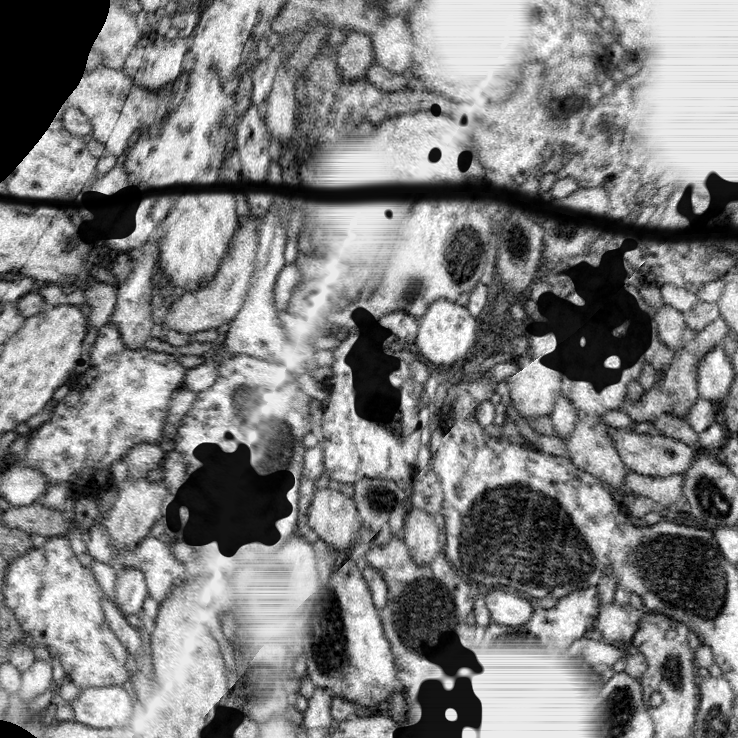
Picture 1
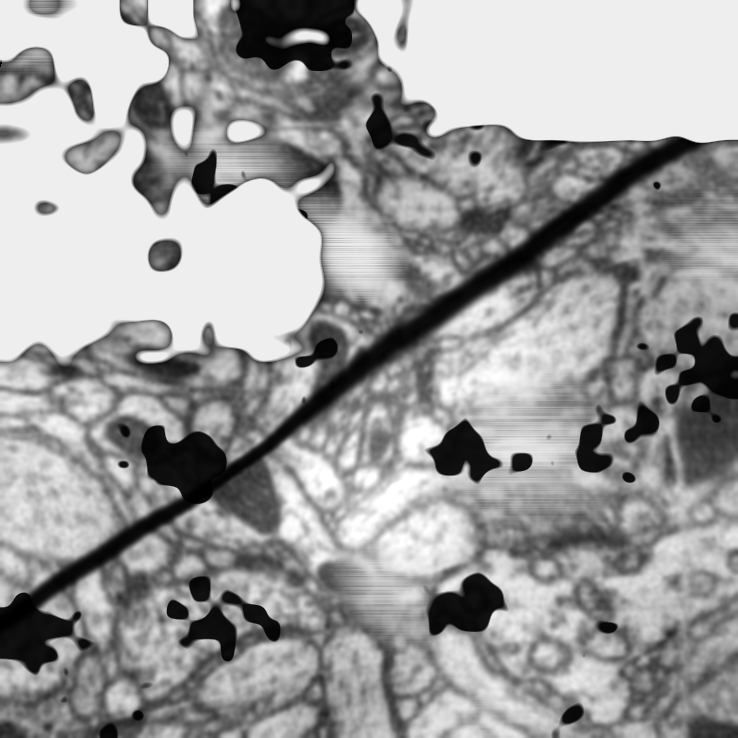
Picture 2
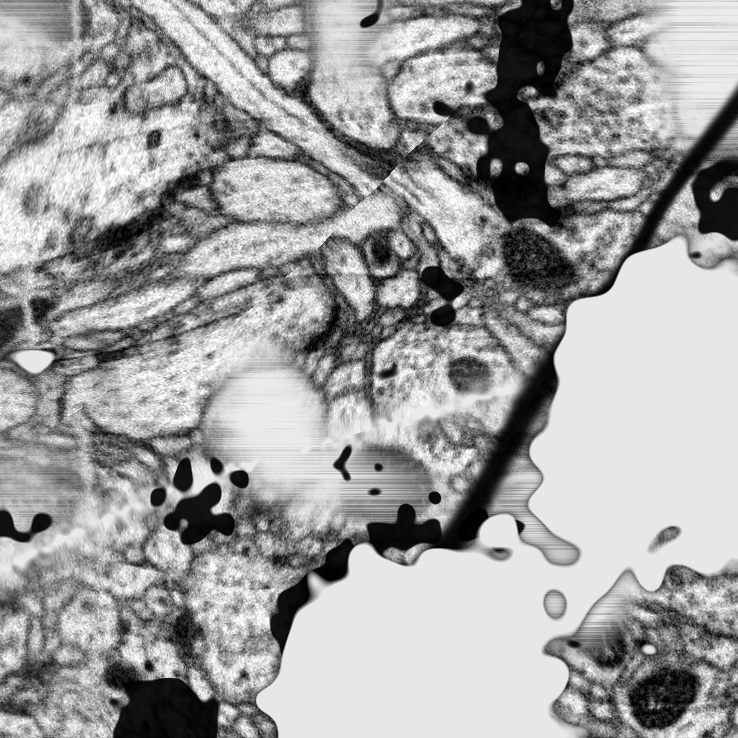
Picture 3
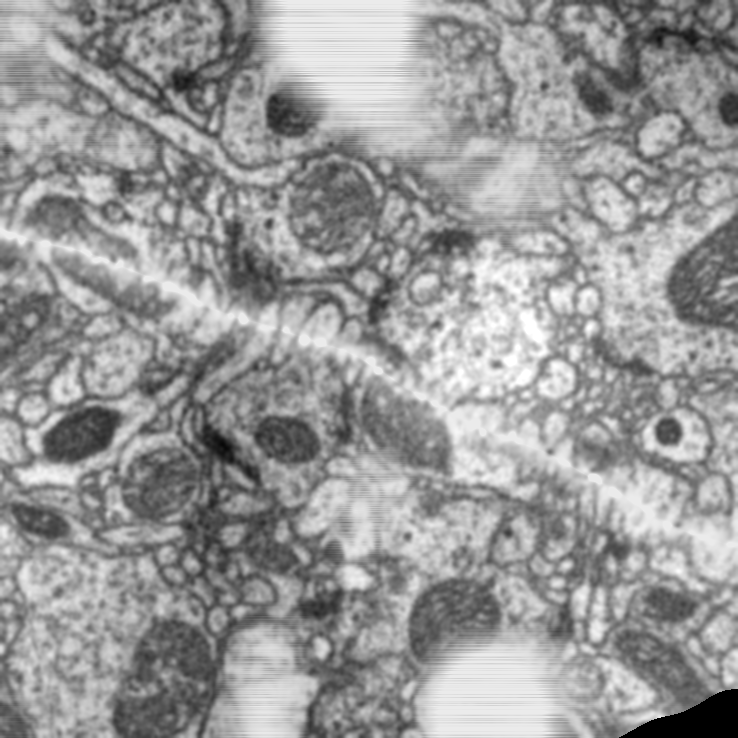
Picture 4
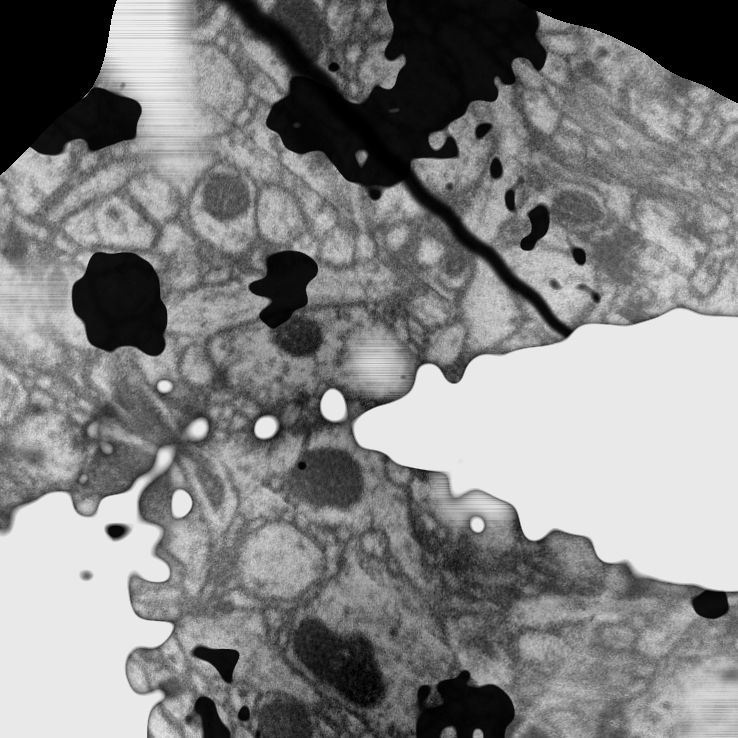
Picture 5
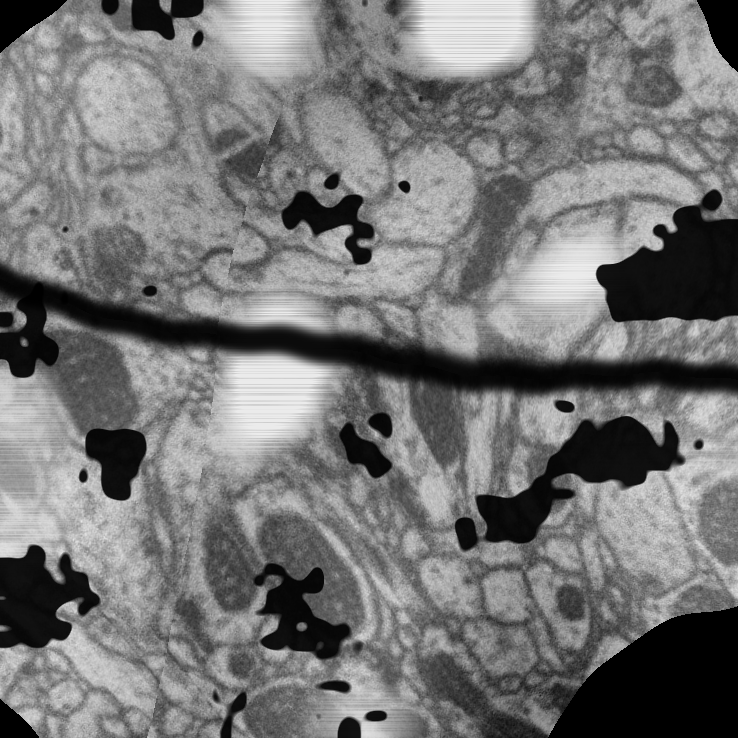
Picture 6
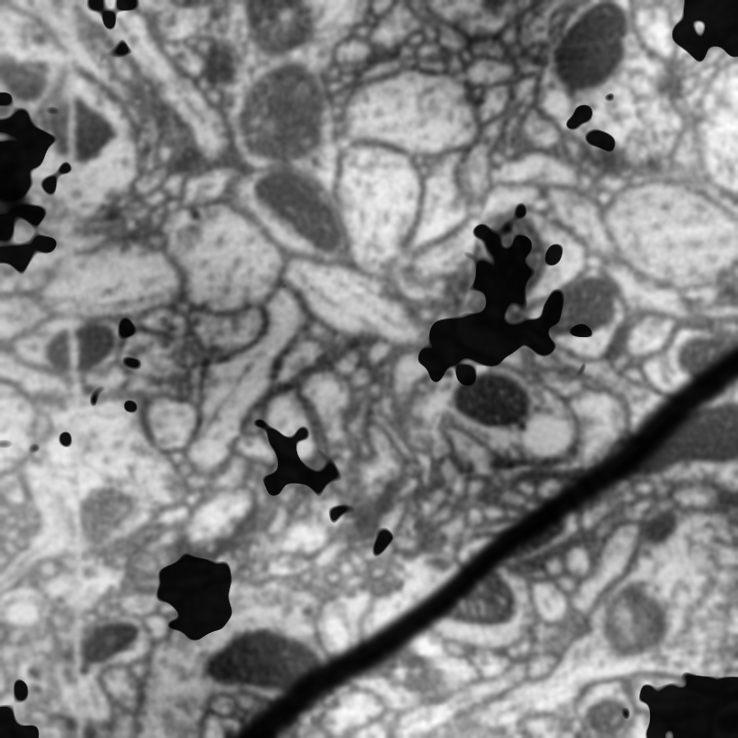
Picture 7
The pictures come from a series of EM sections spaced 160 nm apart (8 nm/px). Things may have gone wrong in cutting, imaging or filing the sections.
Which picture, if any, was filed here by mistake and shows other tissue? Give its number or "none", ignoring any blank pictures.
4

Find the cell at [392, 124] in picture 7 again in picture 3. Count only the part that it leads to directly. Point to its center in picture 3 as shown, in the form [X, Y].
[445, 86]

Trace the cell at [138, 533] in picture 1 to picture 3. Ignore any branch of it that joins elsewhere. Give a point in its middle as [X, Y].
[608, 183]

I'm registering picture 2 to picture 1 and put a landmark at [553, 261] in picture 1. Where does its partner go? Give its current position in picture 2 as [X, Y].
[498, 234]

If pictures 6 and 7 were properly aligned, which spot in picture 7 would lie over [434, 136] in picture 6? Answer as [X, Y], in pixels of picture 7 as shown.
[193, 201]

